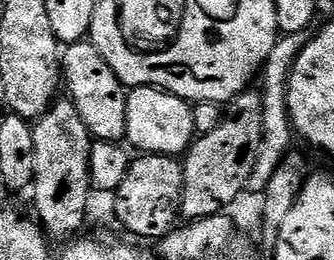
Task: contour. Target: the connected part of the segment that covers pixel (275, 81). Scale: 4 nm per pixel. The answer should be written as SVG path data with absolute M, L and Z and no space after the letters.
M310 30L303 33L293 33L280 36L275 45L275 49L268 55L268 61L261 71L263 77L263 89L261 88L261 104L263 105L263 138L259 145L259 155L256 158L255 169L252 170L249 178L248 190L256 195L264 193L273 173L278 165L292 148L291 141L295 139L295 132L290 121L289 102L287 93L289 92L289 77L293 71L294 63L298 59L299 53L308 45L312 39Z

